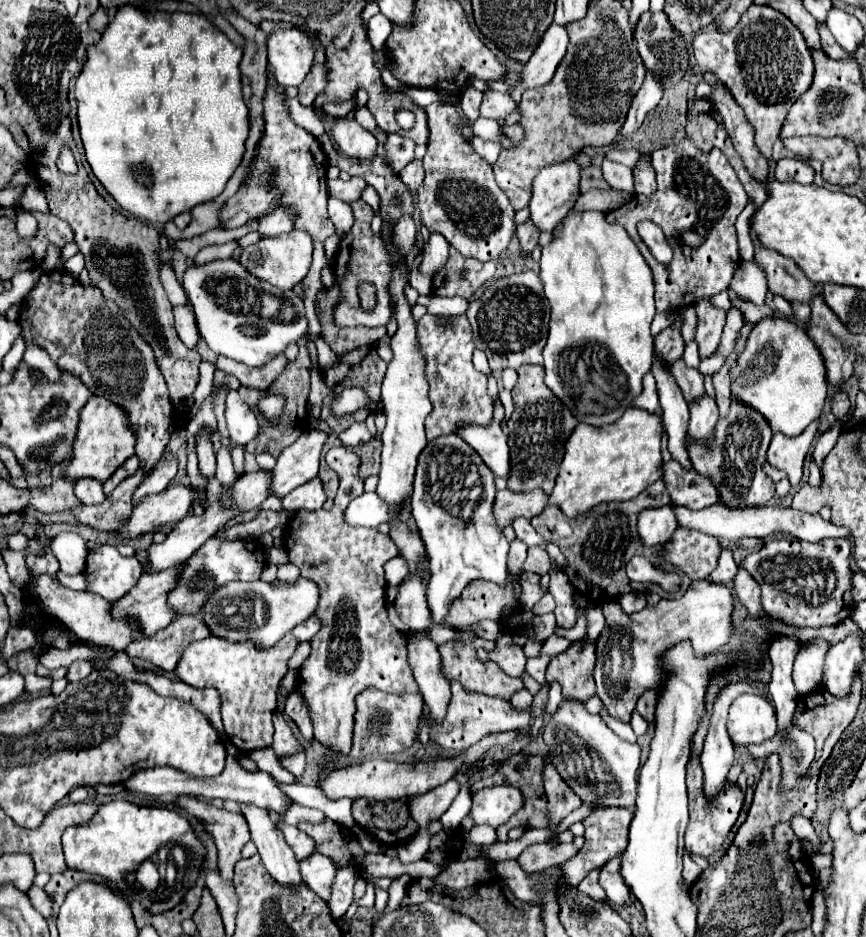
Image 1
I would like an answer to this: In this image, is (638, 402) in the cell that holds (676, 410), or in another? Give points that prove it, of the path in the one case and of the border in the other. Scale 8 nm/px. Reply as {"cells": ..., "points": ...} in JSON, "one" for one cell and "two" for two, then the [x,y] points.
{"cells":"two","points":[[651,371],[652,374],[654,374],[655,376],[656,384],[658,387],[660,411]]}

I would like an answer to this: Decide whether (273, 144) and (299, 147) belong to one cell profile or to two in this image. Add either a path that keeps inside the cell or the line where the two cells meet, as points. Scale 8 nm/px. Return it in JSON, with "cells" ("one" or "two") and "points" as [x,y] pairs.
{"cells":"one","points":[[286,143]]}

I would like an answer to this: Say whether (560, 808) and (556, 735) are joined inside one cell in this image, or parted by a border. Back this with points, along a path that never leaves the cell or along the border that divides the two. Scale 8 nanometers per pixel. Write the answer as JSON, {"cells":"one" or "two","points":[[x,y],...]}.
{"cells":"two","points":[[545,756],[550,759],[553,767],[560,773],[564,782],[582,799],[583,803]]}

